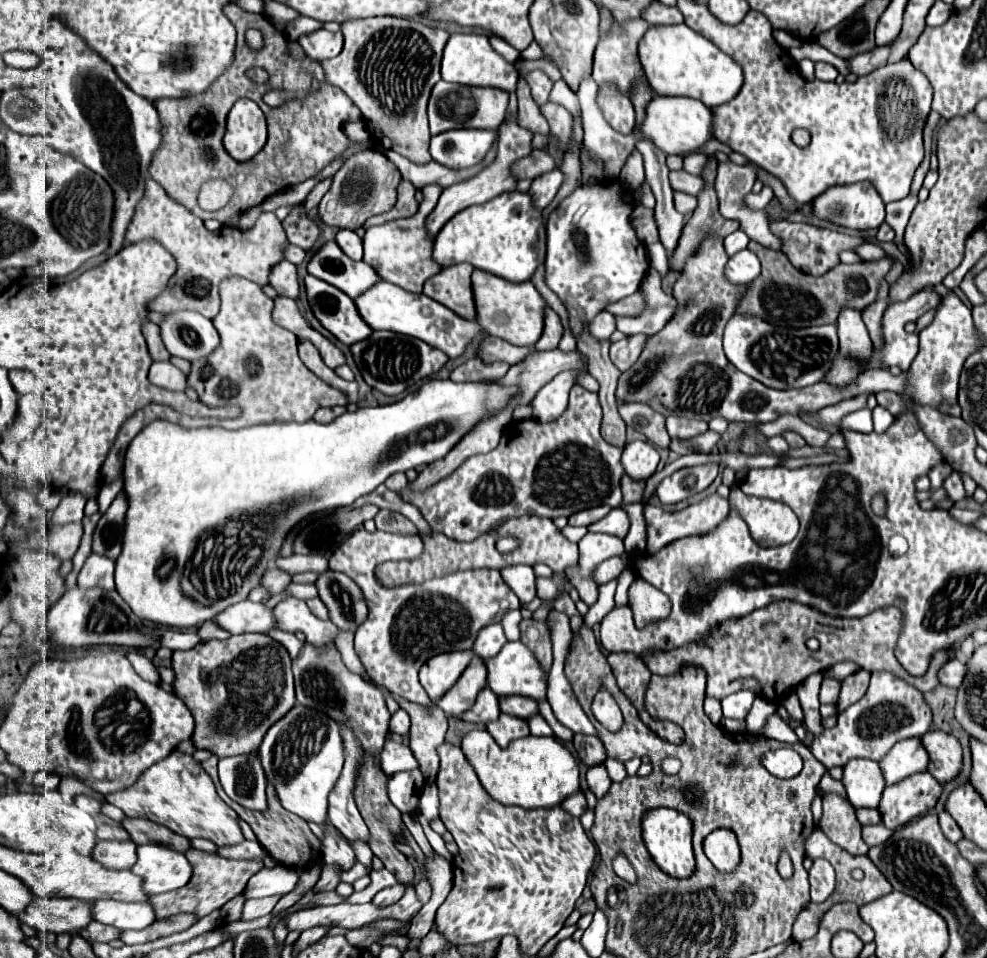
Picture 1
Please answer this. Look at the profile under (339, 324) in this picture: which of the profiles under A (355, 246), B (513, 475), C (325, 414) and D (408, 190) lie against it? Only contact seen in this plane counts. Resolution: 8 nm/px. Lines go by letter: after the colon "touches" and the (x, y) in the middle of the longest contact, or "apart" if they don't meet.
A: apart
B: apart
C: apart
D: apart

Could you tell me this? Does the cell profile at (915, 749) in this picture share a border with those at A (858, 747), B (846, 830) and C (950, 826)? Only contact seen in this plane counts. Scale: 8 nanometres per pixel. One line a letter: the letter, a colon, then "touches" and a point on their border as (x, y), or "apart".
A: touches (896, 743)
B: apart
C: apart

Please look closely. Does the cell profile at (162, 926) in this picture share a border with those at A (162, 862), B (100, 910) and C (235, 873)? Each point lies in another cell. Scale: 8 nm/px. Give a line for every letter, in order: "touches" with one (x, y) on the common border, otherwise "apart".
A: apart
B: touches (139, 929)
C: touches (179, 913)

